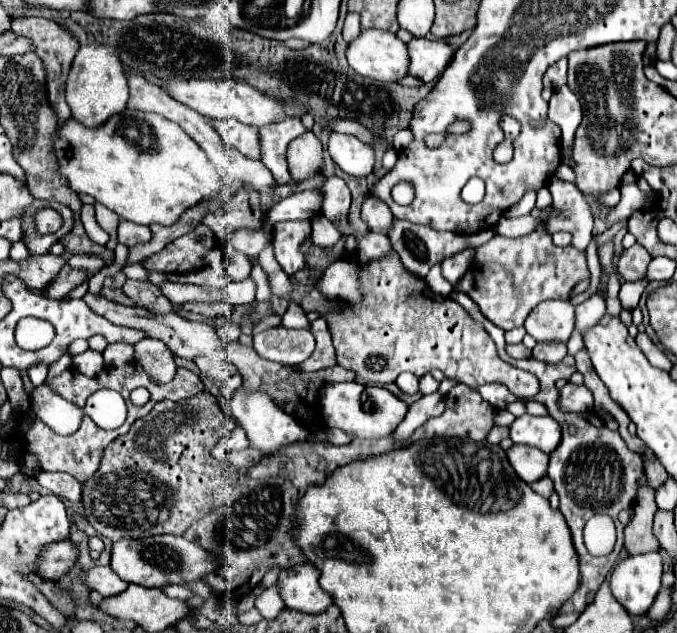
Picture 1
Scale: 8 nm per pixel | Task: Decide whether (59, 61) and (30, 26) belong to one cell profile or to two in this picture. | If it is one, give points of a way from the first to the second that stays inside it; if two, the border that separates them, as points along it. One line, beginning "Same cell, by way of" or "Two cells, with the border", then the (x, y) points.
Same cell, by way of (60, 57)

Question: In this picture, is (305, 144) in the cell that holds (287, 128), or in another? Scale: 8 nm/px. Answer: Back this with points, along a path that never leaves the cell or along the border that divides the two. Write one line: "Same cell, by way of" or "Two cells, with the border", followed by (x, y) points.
Two cells, with the border (292, 179), (289, 172), (287, 160), (288, 145), (294, 139), (296, 139), (296, 137), (299, 137), (300, 135), (305, 135), (309, 131)

